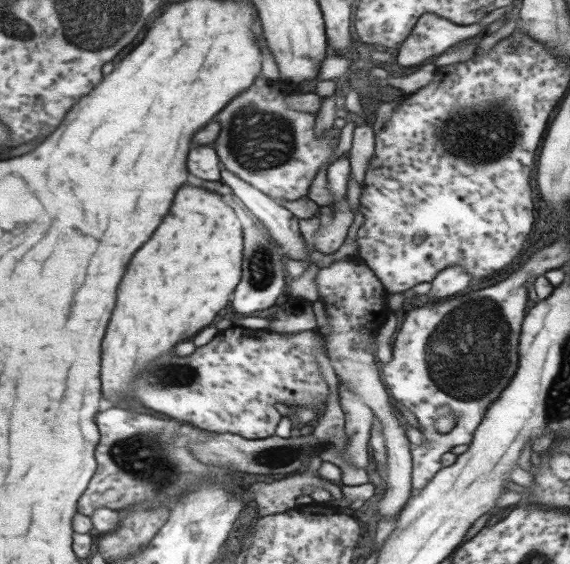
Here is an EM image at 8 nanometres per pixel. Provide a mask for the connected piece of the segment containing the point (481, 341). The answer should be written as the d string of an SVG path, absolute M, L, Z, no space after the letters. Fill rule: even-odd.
M535 254L507 280L477 290L471 298L471 294L457 296L451 300L445 300L439 304L429 302L407 314L407 318L401 324L401 329L395 342L393 342L392 360L383 364L385 372L385 384L393 399L405 406L415 414L423 430L423 444L411 445L412 451L412 496L417 496L422 488L428 485L433 476L440 470L442 456L450 452L454 446L471 444L475 429L484 419L484 414L489 406L498 400L503 389L516 375L520 364L520 338L519 332L523 332L521 322L524 322L525 310L527 310L527 288L533 284L538 276L535 276ZM443 416L454 416L455 426L448 433L438 433L435 422Z

